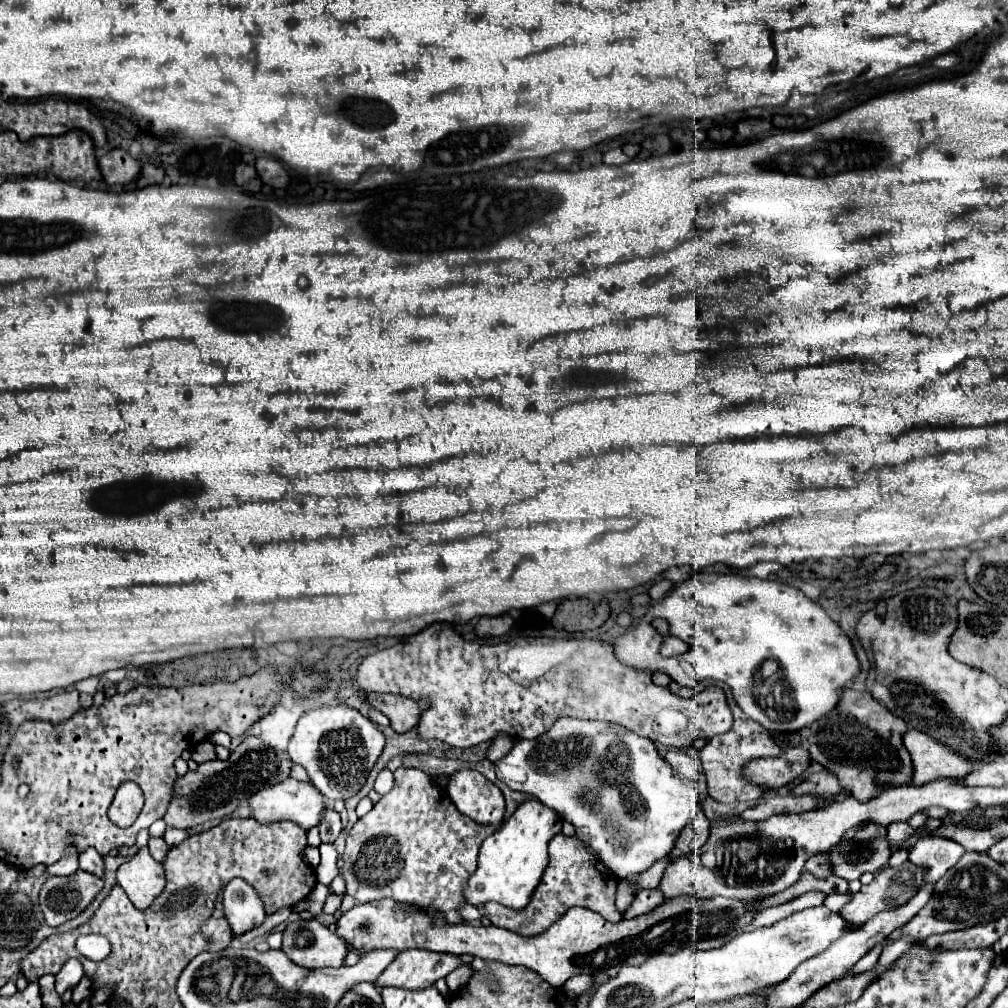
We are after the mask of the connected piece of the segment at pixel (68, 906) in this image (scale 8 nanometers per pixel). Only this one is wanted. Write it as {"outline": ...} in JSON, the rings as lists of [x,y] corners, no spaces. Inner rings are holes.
{"outline":[[[76,870],[72,876],[50,876],[40,890],[40,908],[48,926],[60,926],[82,914],[96,894],[104,888],[104,880]]]}

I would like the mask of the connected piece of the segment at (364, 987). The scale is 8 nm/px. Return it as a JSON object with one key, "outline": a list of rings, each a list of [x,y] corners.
{"outline":[[[362,982],[362,984],[356,984],[352,990],[354,990],[354,992],[358,992],[358,994],[364,994],[364,996],[368,996],[368,998],[370,998],[372,1002],[376,1002],[376,1004],[378,1004],[378,1000],[382,1000],[382,996],[380,996],[380,990],[378,990],[374,984]]]}

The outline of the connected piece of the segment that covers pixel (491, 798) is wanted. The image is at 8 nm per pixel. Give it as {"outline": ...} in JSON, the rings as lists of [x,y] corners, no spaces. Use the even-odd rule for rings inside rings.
{"outline":[[[456,770],[448,778],[448,796],[456,808],[480,824],[500,824],[504,796],[500,788],[476,770]]]}

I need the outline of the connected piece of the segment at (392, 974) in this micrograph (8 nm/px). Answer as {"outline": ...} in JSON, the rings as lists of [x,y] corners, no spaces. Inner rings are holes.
{"outline":[[[404,950],[398,952],[394,962],[380,974],[376,984],[396,986],[406,990],[424,990],[446,978],[452,970],[462,966],[460,956],[440,954],[428,950]]]}

